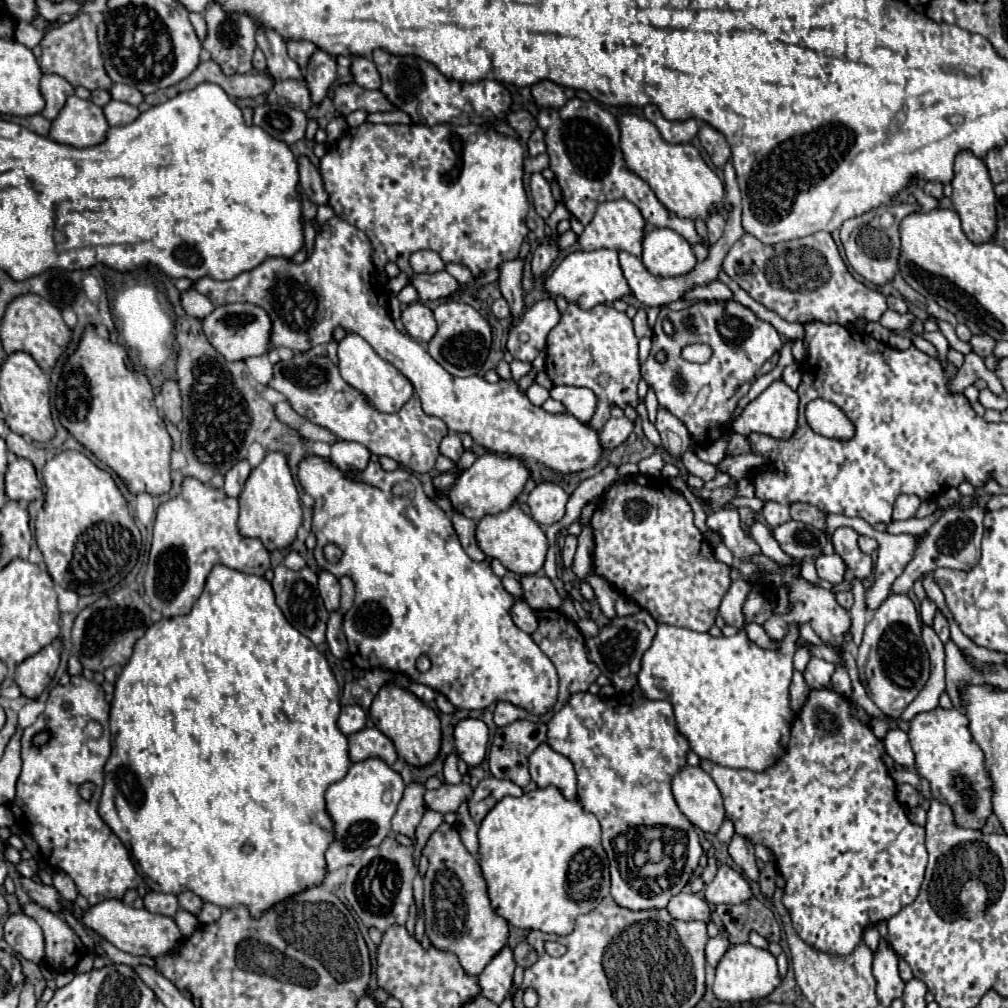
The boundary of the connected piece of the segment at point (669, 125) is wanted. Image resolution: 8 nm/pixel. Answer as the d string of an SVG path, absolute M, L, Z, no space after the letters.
M654 104L644 108L644 118L652 120L652 124L658 128L662 138L670 144L686 144L698 134L698 122L694 118L686 122L670 122L662 118L660 110Z

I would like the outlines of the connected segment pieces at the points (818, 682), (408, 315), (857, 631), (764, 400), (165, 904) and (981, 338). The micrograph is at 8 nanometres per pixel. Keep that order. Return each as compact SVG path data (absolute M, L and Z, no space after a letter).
M812 656L808 666L806 666L806 670L804 670L804 678L806 678L810 688L816 688L816 690L818 688L826 688L830 684L834 668L836 668L834 664L830 664L830 662L822 660L822 658Z
M420 302L410 304L402 312L402 322L404 322L406 334L418 342L428 344L432 340L432 336L436 334L436 320L432 316L432 310Z
M852 580L852 594L854 594L854 606L850 608L850 616L852 616L852 628L850 628L850 636L854 646L860 644L862 640L862 632L866 626L866 604L864 604L864 586L860 580Z
M782 380L772 382L732 424L734 432L748 438L752 432L788 440L798 428L798 394Z
M148 892L144 896L144 908L156 914L164 916L174 916L178 910L178 898L174 894L164 894L164 892Z
M976 334L976 336L972 336L970 344L972 344L972 350L974 350L978 356L982 356L982 358L990 356L992 350L994 350L994 346L996 346L996 342L994 342L990 336L986 336L986 334Z

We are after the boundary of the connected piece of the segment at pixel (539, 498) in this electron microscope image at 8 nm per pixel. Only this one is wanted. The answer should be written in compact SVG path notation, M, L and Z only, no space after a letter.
M542 482L538 484L530 496L528 496L528 508L532 512L532 518L538 524L554 524L560 522L566 514L566 502L568 494L554 482Z

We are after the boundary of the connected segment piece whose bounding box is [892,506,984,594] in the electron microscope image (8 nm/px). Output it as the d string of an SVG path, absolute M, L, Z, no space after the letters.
M950 508L946 510L928 530L922 534L922 538L916 544L916 552L908 566L904 568L902 576L892 584L892 592L906 594L914 580L922 574L928 574L940 566L944 568L956 568L956 570L970 570L980 560L980 540L982 540L982 508Z

